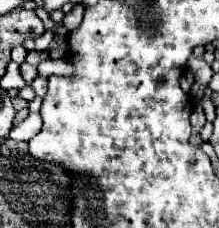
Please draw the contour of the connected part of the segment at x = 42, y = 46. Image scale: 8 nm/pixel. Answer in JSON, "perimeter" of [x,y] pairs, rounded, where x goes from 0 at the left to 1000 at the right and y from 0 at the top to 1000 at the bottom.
{"perimeter":[[[251,105],[228,136],[210,136],[201,149],[174,162],[174,171],[151,171],[164,215],[174,224],[210,224],[247,167],[256,145],[251,136],[260,136],[274,118],[274,105]]]}

